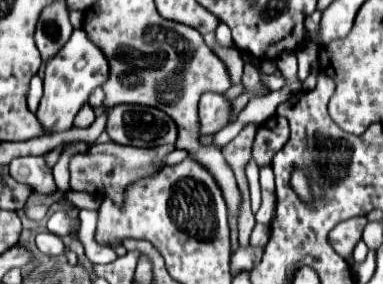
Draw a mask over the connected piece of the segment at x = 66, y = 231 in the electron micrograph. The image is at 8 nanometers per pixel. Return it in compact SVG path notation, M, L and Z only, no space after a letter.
M58 211L48 219L48 231L58 237L70 235L72 233L70 227L74 227L74 219L70 219L70 215L66 211Z

